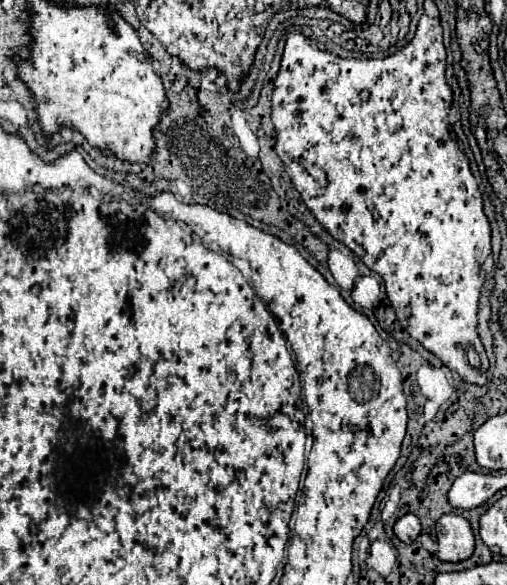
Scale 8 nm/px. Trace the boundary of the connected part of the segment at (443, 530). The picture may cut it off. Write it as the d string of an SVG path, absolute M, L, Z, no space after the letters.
M445 514L437 522L437 556L443 562L467 560L475 550L475 536L467 518L459 514Z

